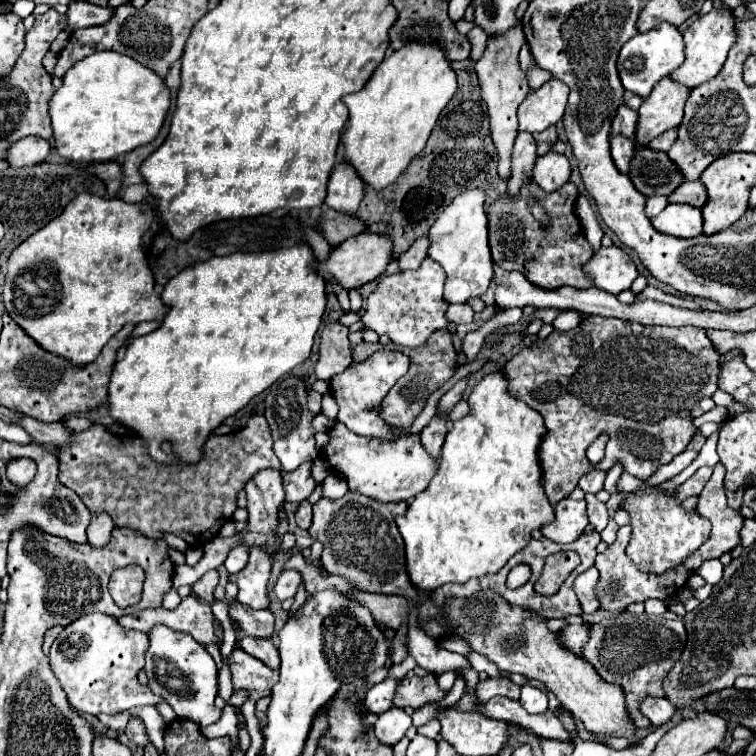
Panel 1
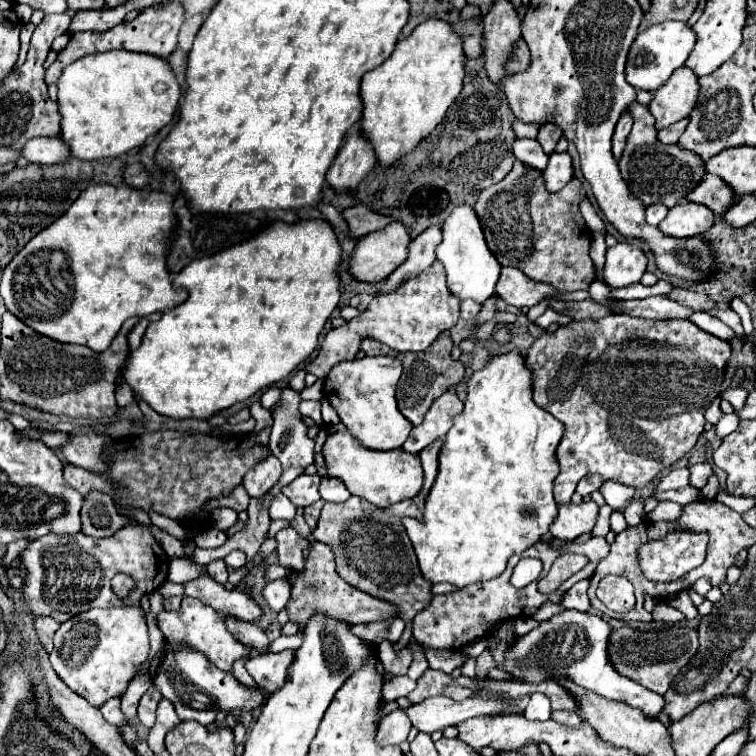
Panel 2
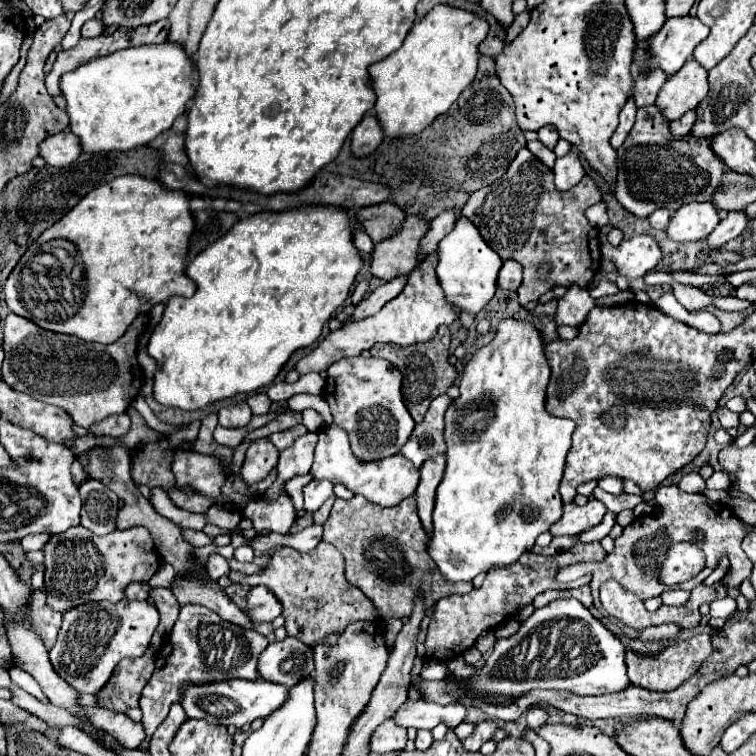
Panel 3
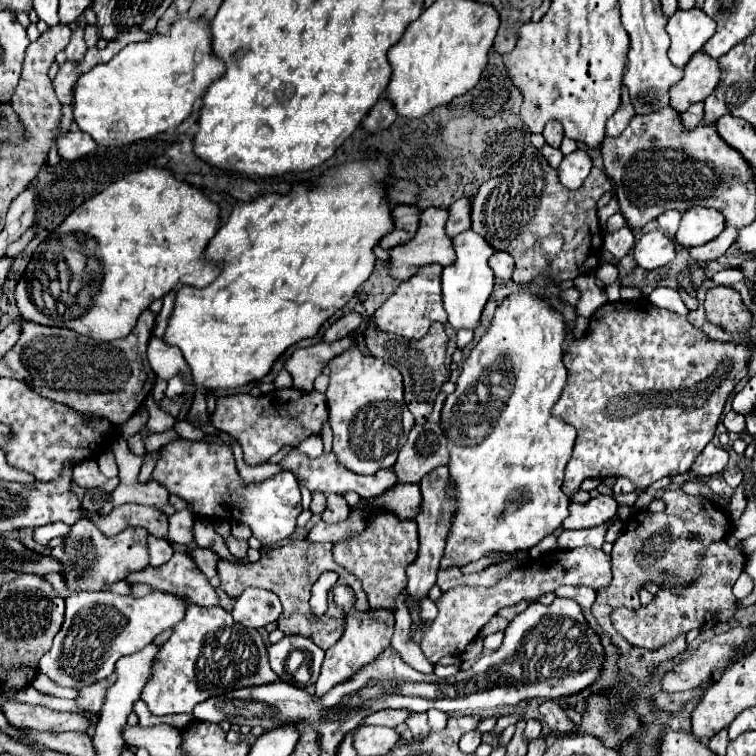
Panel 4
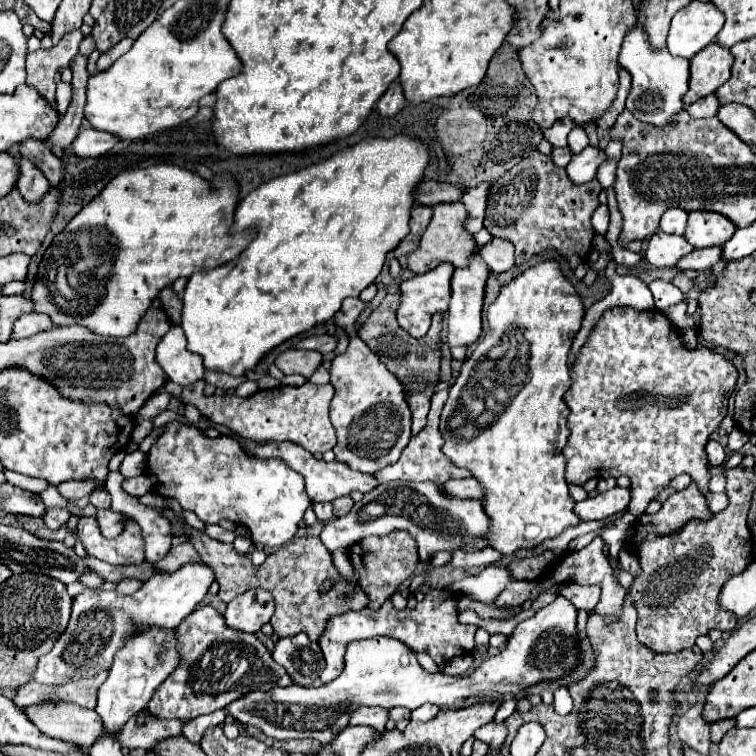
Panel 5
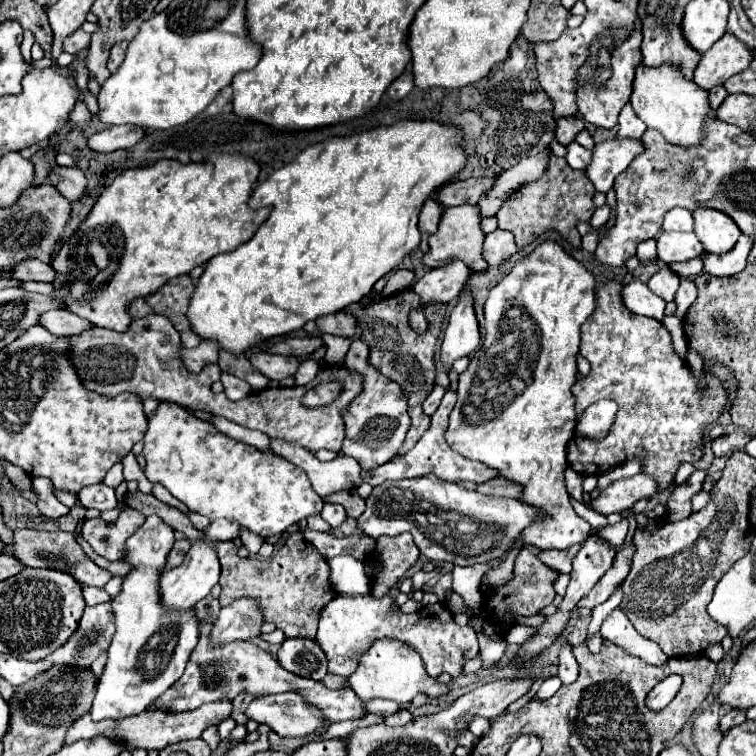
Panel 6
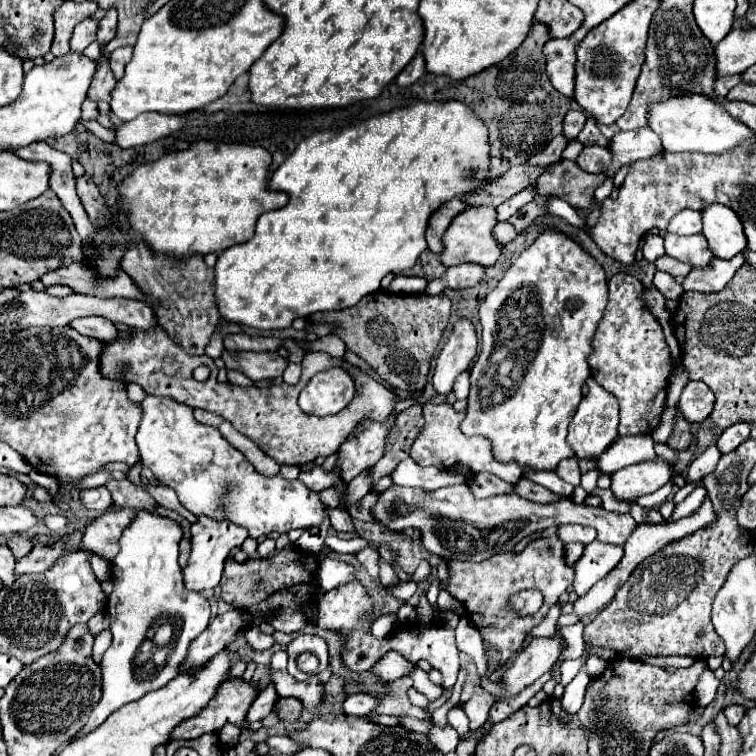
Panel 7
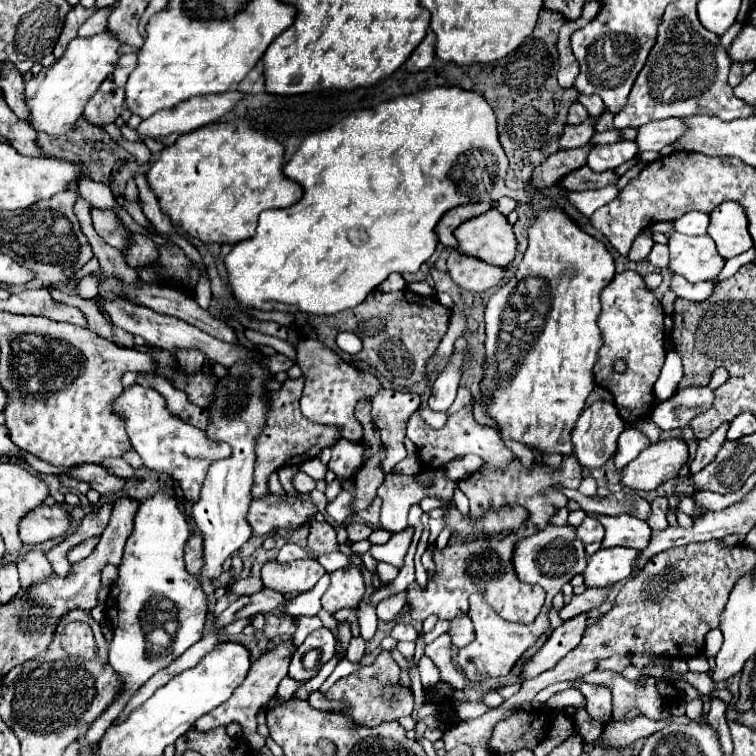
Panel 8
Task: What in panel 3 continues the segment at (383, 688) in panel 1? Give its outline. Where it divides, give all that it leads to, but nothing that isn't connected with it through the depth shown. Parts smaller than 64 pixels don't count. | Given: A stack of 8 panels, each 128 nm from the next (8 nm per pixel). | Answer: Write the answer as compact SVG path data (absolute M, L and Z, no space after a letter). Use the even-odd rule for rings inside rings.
M426 660L424 668L420 672L420 680L444 680L444 676L448 674L448 668L444 662L434 662L434 660Z

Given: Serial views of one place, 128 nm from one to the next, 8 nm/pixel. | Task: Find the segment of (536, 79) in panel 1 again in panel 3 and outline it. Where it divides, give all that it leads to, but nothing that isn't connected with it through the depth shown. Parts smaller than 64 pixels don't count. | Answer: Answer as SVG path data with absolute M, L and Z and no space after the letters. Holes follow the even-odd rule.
M530 10L515 15L514 22L507 31L505 45L513 41L530 22Z

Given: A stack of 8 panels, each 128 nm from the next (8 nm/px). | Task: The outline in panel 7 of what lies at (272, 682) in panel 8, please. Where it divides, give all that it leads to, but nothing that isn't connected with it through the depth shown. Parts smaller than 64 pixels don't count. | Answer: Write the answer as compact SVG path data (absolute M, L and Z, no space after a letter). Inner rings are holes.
M228 680L226 684L220 684L220 690L208 702L208 706L204 706L196 716L180 722L172 730L170 740L200 738L206 732L218 732L228 722L242 726L246 712L256 696L258 690L252 682Z

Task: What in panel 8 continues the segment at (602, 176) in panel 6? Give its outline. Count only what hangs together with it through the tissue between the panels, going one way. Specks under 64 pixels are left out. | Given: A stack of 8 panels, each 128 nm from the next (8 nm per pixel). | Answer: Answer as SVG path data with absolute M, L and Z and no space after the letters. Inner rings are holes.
M680 118L676 120L658 120L658 122L648 122L638 128L638 136L634 138L636 146L640 152L644 150L654 150L660 152L664 146L668 146L676 136L684 134L684 124Z

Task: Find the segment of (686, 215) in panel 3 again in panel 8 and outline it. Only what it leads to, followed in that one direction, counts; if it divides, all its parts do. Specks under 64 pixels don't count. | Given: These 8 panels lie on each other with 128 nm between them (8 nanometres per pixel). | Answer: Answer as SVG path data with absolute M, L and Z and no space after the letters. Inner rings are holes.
M722 202L714 212L710 212L708 236L714 240L718 254L724 260L734 258L754 246L746 220L744 208L736 202Z

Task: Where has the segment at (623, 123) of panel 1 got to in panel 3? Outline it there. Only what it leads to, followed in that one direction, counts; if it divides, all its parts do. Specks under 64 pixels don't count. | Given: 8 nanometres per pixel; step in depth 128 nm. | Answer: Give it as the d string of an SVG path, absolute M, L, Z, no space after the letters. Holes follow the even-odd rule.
M656 106L638 108L636 124L618 150L616 198L628 212L638 218L646 218L656 208L676 212L676 208L682 204L710 200L716 184L720 184L724 170L726 168L720 164L720 160L716 160L710 142L692 140L692 136L672 140L668 122Z

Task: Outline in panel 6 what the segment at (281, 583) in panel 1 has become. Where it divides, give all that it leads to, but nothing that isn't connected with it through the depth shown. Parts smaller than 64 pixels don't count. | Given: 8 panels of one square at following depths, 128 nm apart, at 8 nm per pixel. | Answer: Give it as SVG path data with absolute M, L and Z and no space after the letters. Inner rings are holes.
M246 596L234 600L230 606L222 608L212 630L212 640L216 644L226 644L234 640L252 640L260 636L260 626L264 624L258 600Z

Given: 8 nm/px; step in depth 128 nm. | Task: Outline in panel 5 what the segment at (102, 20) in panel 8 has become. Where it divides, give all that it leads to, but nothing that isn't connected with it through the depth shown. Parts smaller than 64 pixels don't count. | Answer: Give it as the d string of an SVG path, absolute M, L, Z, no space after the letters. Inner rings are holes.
M80 30L68 32L56 46L44 50L38 48L36 52L30 52L26 56L26 84L36 88L44 100L54 104L54 92L56 92L56 82L54 74L62 68L68 66L72 56L78 52L80 42L84 40L84 34Z

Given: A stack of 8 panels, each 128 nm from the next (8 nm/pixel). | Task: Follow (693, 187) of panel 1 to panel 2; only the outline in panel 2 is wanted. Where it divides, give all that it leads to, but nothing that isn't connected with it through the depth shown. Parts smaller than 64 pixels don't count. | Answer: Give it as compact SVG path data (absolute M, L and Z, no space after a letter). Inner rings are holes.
M706 174L700 184L688 192L688 196L684 196L688 202L696 202L696 204L704 204L708 206L718 218L734 204L732 200L732 190L728 190L728 186L712 174Z

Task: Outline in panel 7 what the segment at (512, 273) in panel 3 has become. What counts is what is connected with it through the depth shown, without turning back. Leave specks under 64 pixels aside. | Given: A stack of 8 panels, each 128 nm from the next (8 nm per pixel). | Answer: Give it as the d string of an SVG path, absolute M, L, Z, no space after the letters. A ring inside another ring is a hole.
M504 222L504 224L496 224L496 226L494 226L492 236L494 236L494 240L496 240L500 246L506 246L508 242L512 242L512 240L516 238L516 230L512 228L512 224Z

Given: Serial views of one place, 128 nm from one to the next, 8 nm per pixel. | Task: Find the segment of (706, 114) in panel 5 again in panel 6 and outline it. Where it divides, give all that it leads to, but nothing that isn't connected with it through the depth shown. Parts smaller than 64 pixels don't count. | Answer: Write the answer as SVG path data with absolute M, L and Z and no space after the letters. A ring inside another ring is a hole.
M716 86L716 88L712 88L710 92L708 92L708 102L710 102L710 108L712 110L718 110L718 106L724 102L724 98L728 96L728 92L726 92L726 88L724 86Z

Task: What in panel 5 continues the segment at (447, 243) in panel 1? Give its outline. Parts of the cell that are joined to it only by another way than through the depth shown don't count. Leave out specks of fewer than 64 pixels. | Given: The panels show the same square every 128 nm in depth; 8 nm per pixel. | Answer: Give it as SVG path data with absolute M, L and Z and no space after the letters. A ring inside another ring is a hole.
M484 228L474 234L474 244L476 250L470 256L470 262L464 270L456 270L452 274L450 286L452 286L452 298L450 298L450 308L448 308L448 342L450 346L470 346L472 342L478 340L480 332L482 332L482 320L480 320L480 312L482 312L482 300L484 300L484 286L490 274L490 268L484 264L484 260L480 258L480 250L492 240L492 236L488 236L488 232L484 232Z

